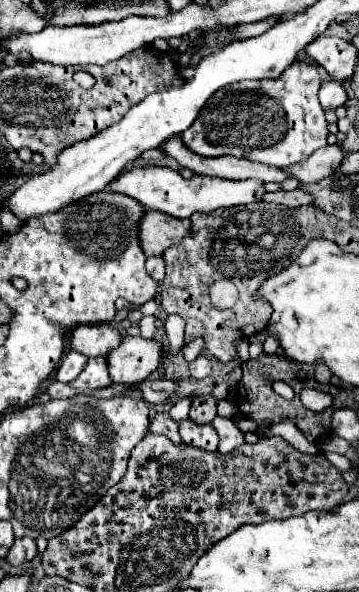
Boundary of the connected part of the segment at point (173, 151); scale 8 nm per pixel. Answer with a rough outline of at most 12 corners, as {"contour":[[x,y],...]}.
{"contour":[[179,137],[167,155],[199,175],[223,179],[289,179],[281,167],[249,159],[199,157]]}

